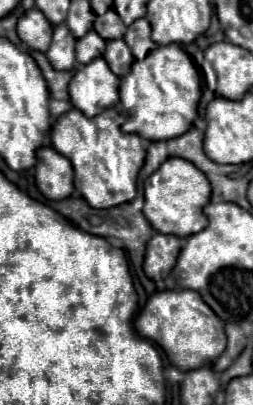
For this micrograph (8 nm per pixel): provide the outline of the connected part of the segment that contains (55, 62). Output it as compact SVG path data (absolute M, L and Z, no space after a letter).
M56 25L54 27L54 37L52 37L52 45L46 51L48 61L52 63L54 69L62 71L62 69L72 69L76 63L76 55L74 55L74 35L70 33L70 29L66 29L66 25Z

